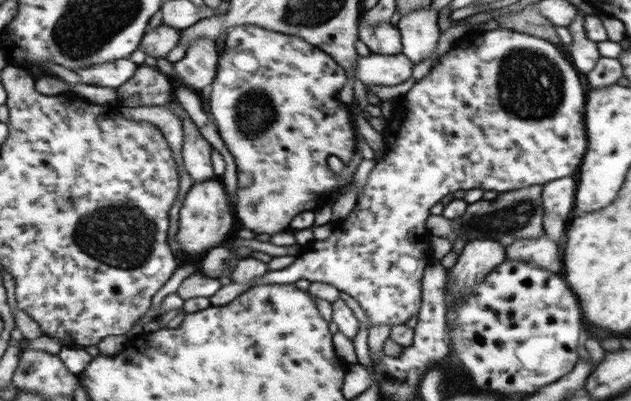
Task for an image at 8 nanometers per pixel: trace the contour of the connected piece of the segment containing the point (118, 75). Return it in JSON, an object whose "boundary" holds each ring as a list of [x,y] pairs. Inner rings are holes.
{"boundary":[[[122,58],[118,62],[96,64],[96,66],[90,66],[90,68],[76,70],[76,72],[84,83],[119,89],[126,82],[130,82],[133,76],[136,76],[138,68],[139,65],[136,62],[128,58]]]}

